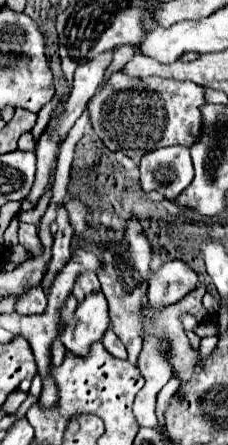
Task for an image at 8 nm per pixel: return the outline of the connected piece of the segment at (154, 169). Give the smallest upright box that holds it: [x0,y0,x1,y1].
[139,146,193,200]

